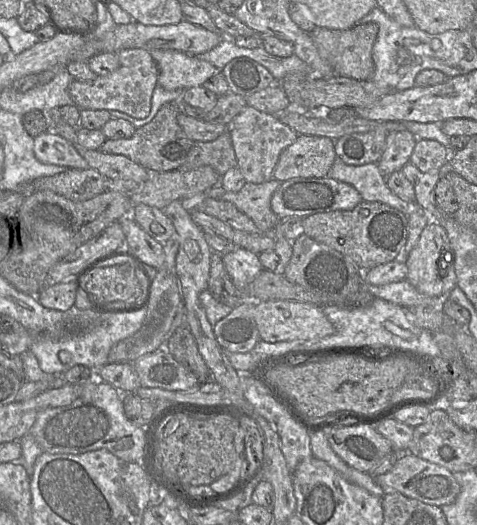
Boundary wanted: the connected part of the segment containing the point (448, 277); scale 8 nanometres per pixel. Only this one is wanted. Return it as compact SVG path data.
M431 221L422 231L416 246L407 259L407 280L422 294L448 298L449 293L458 286L454 269L454 254L446 230Z

